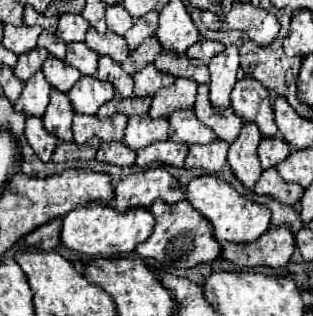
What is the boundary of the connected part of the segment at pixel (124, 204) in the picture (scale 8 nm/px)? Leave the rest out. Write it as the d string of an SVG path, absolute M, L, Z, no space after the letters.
M151 167L151 169L145 169L145 171L137 171L137 173L129 173L117 187L115 187L115 201L113 201L113 207L117 211L127 211L131 207L149 207L153 205L153 201L165 201L165 203L179 203L181 199L185 199L185 193L179 185L179 181L163 167Z

